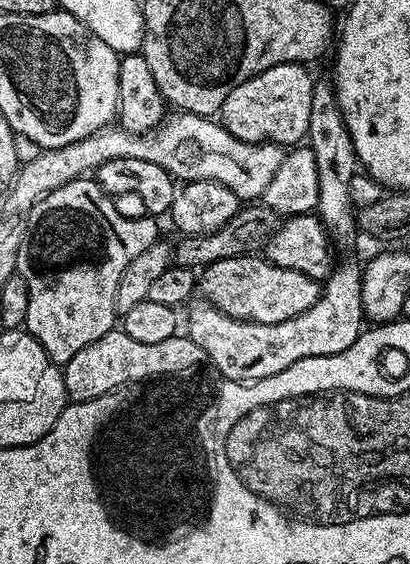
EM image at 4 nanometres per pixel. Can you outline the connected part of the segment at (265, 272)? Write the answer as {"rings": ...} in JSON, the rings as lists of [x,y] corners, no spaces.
{"rings":[[[260,254],[222,258],[204,265],[198,276],[198,292],[204,295],[201,297],[207,303],[213,304],[230,318],[255,324],[277,324],[298,318],[298,314],[306,314],[306,310],[318,302],[321,291],[321,281],[298,274],[298,270],[274,266]]]}

